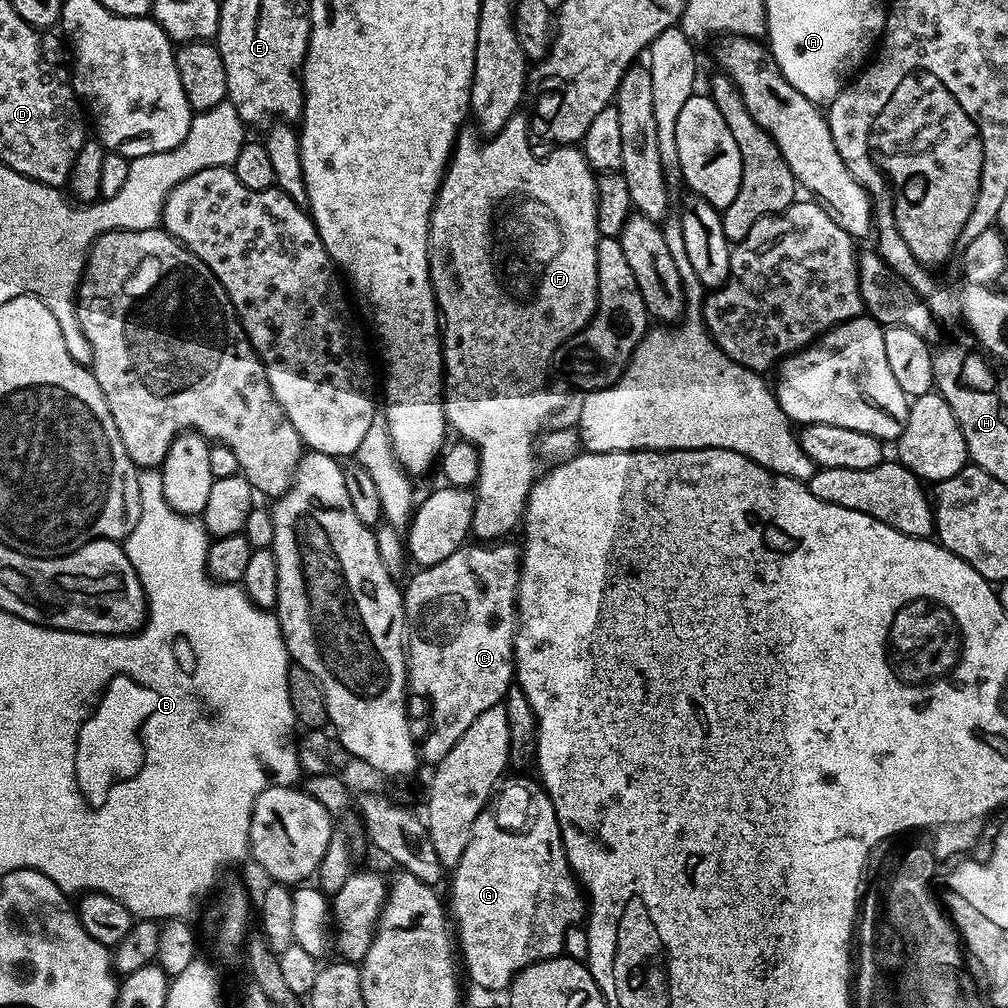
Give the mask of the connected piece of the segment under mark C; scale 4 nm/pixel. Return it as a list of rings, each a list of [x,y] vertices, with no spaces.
[[[468,542],[458,549],[450,558],[442,558],[442,562],[430,564],[419,569],[420,573],[403,589],[404,619],[406,621],[406,659],[408,661],[408,682],[413,693],[425,692],[432,703],[432,729],[428,737],[422,740],[422,756],[429,765],[435,766],[446,758],[446,754],[470,730],[470,722],[482,714],[482,710],[490,710],[490,706],[501,703],[509,688],[514,684],[514,661],[516,658],[516,625],[518,623],[518,597],[520,595],[520,566],[522,548],[519,543],[509,542]]]

